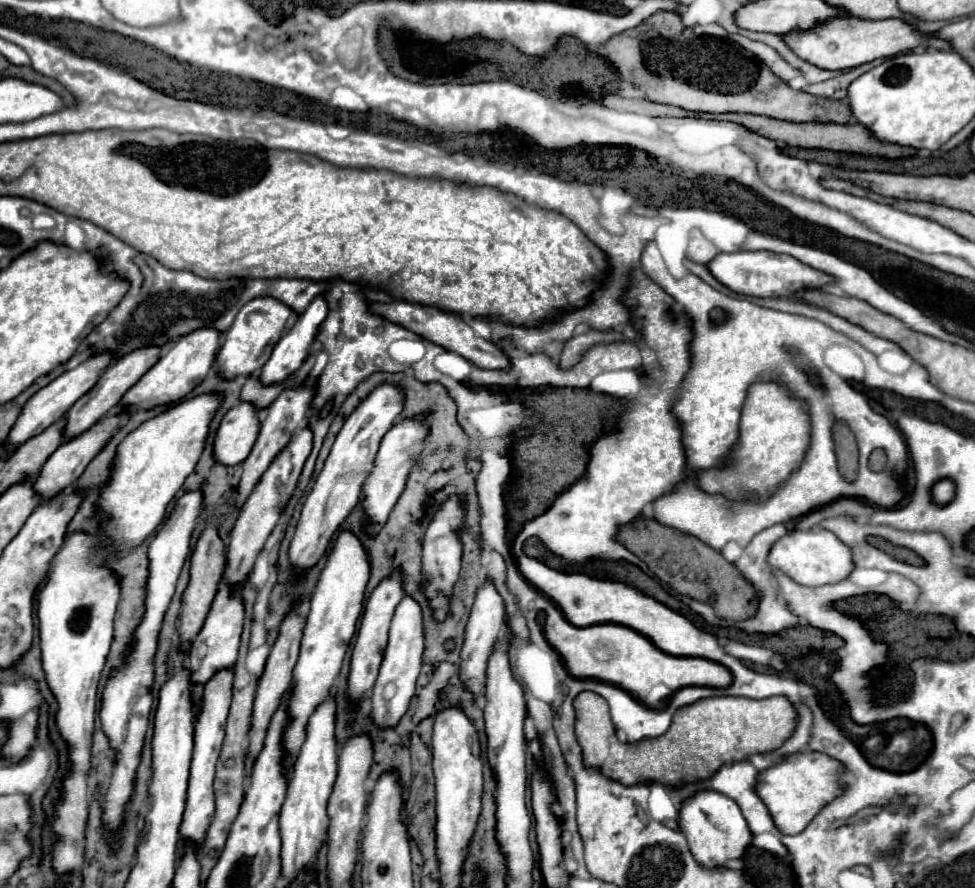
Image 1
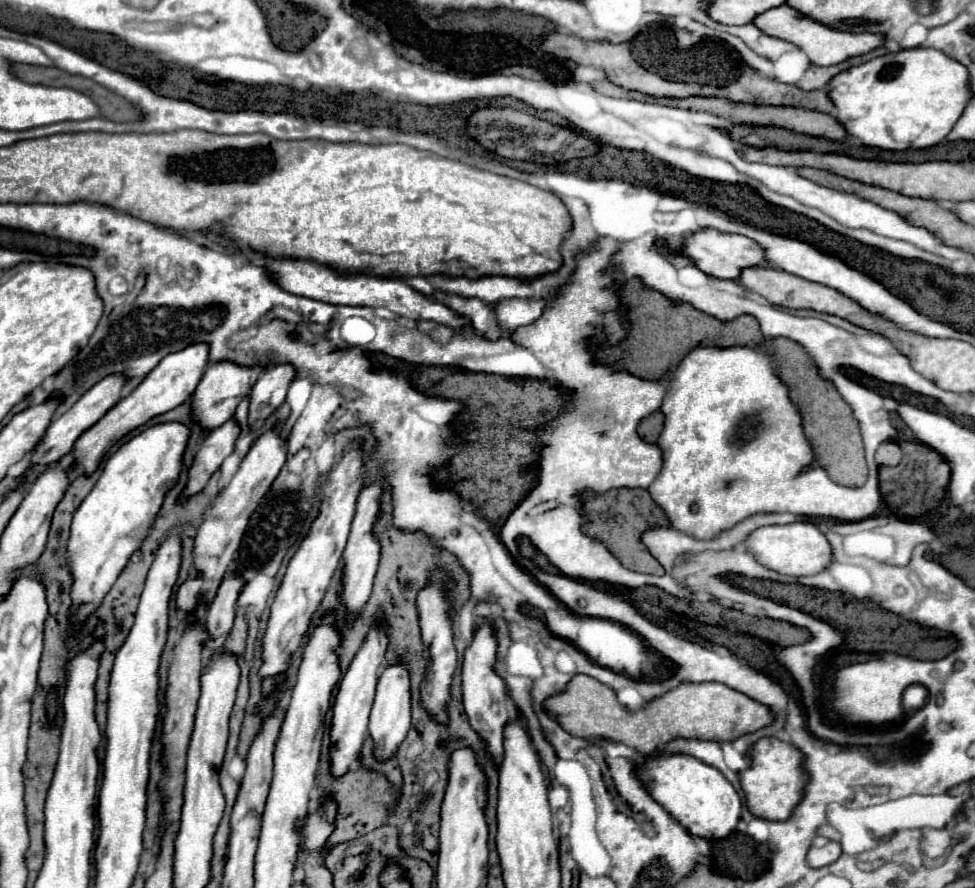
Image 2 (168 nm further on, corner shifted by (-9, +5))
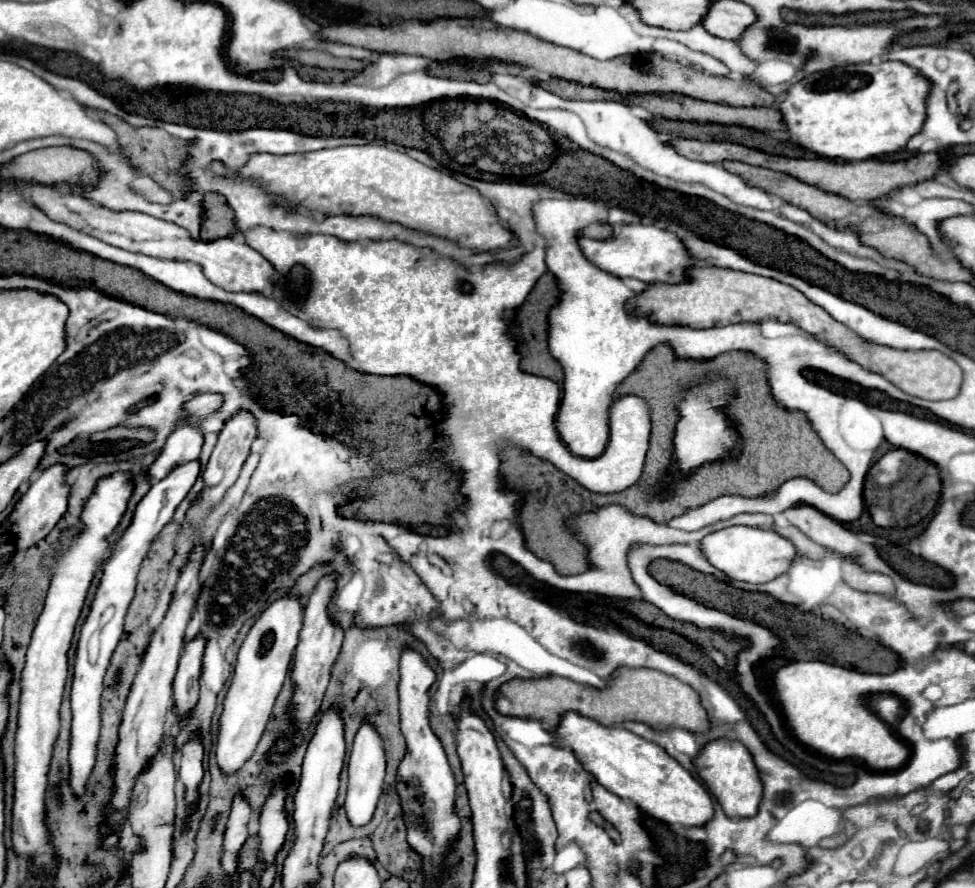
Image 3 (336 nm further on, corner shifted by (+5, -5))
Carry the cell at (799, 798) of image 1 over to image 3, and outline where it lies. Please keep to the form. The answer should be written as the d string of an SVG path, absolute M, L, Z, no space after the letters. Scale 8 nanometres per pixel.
M728 738L706 742L692 758L692 764L696 774L704 780L704 784L714 794L726 816L744 818L756 812L756 804L760 804L760 778L756 776L756 766L752 764L752 756L744 748L744 744Z

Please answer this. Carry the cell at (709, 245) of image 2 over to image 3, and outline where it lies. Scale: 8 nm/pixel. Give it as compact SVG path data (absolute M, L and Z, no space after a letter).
M654 223L622 224L614 228L612 236L606 240L580 236L578 246L582 254L600 270L616 278L638 278L642 282L682 282L684 272L696 264L676 234L658 228Z

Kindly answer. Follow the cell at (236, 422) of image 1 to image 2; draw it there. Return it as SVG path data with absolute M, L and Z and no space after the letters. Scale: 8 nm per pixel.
M230 418L228 422L224 422L222 426L218 426L208 434L188 472L188 484L184 488L184 496L188 494L192 496L206 486L208 478L234 452L238 436L240 436L240 424L234 418Z

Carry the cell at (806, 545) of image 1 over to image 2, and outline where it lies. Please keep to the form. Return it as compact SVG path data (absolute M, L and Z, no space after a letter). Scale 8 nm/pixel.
M794 522L794 524L784 524L784 526L764 526L764 528L758 528L746 540L746 548L766 568L776 570L776 572L786 574L786 576L796 576L796 578L820 574L834 560L834 552L832 552L832 546L830 546L828 538L812 522Z

